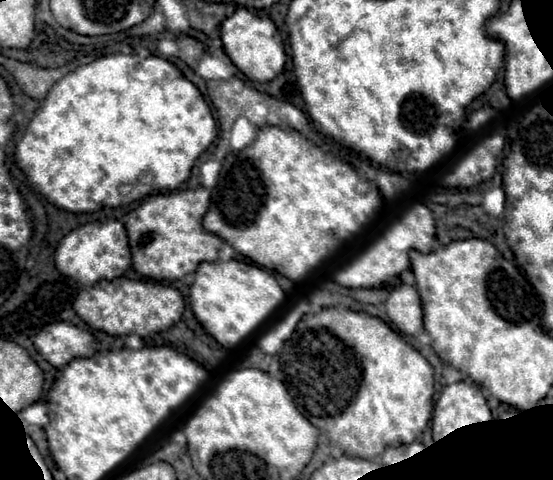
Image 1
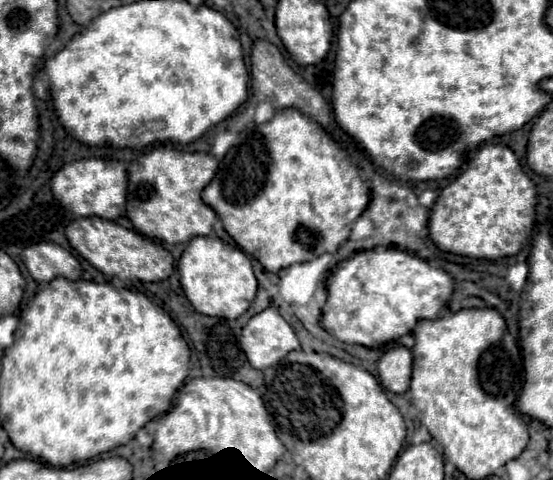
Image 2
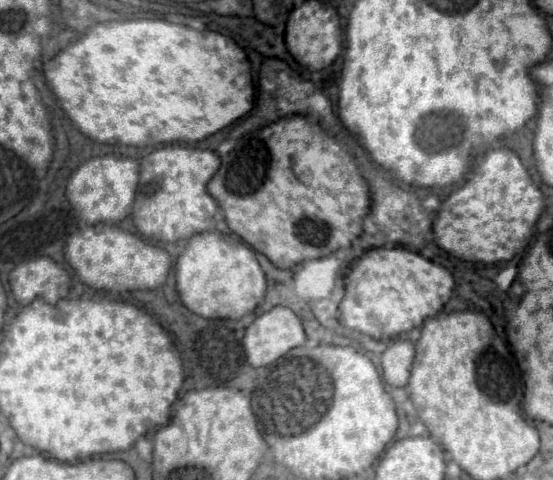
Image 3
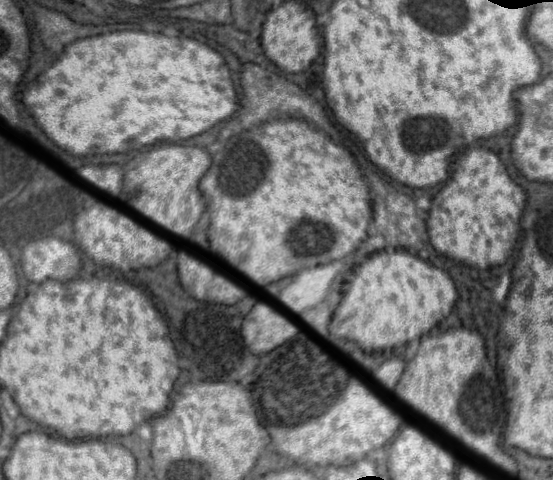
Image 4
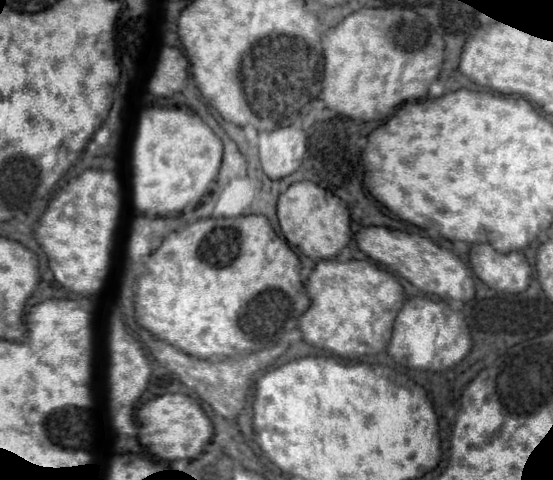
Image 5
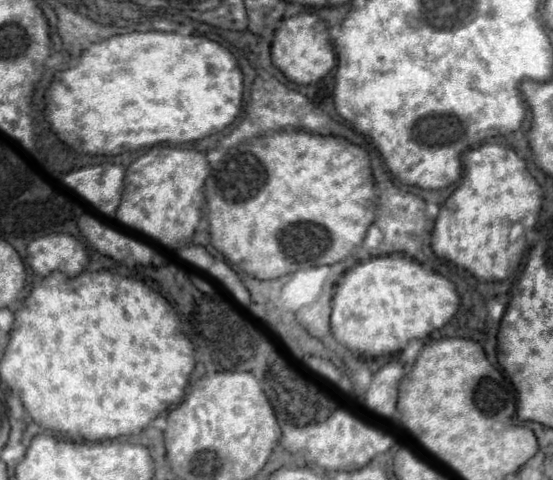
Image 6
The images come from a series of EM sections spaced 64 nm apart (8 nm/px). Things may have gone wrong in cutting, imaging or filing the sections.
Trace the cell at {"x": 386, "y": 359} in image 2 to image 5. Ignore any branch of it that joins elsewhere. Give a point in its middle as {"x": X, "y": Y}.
{"x": 169, "y": 75}

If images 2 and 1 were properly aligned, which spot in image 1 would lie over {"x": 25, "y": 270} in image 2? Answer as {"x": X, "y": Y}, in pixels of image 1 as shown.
{"x": 42, "y": 358}

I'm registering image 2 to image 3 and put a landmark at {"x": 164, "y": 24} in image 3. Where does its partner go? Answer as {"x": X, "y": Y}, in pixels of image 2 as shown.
{"x": 163, "y": 2}

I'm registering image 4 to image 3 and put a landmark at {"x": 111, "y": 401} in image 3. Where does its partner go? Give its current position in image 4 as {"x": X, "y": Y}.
{"x": 111, "y": 383}

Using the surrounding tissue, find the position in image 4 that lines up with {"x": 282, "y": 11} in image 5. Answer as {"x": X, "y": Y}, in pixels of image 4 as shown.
{"x": 314, "y": 442}

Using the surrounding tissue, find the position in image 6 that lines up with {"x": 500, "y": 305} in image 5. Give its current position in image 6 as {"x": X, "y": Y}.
{"x": 48, "y": 222}

